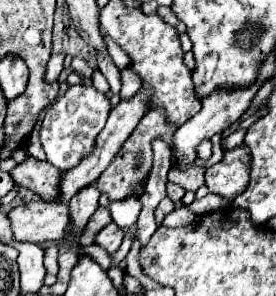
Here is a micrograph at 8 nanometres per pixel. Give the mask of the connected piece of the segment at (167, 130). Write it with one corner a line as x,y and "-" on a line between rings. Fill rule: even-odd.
159,109
147,111
145,117
139,121
137,129
131,133
131,137
123,143
123,147
119,149
119,153
115,155
115,159
111,161
111,165
101,173
101,177
97,179
97,187
99,191
107,193
111,201
119,201
123,197
129,195
131,185
139,183
143,177
147,177
147,169
151,169
153,165
153,153
151,153
151,139
153,137
167,137
167,143
171,145
171,137
173,137
175,129
171,129
171,125
167,125
163,113
159,113

